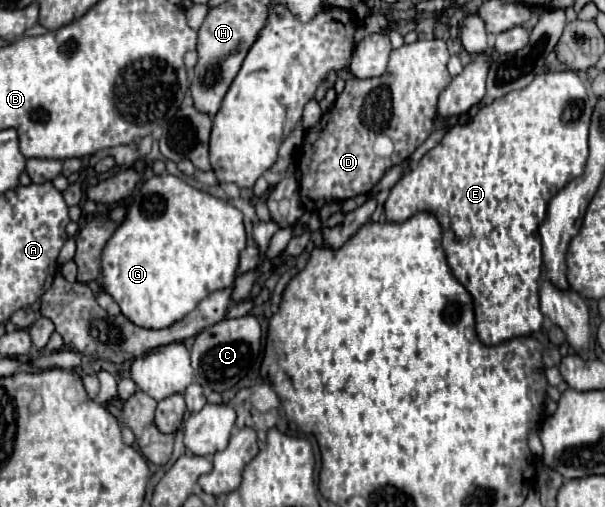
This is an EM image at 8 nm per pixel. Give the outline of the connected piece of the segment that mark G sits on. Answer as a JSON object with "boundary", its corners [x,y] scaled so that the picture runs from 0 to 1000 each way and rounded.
{"boundary":[[[253,347],[220,379],[203,442],[174,481],[164,560],[220,639],[233,647],[276,647],[312,619],[312,611],[319,611],[355,568],[385,560],[395,497],[405,489],[405,473],[402,422],[385,402],[326,375],[293,347]]]}

